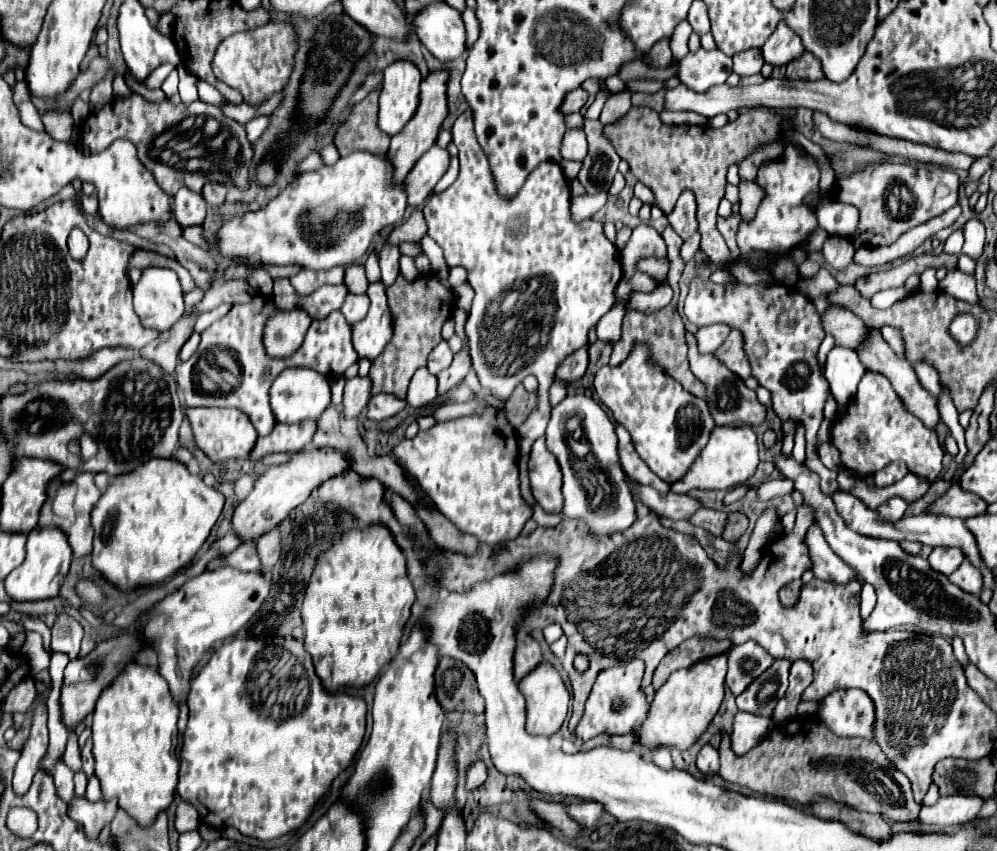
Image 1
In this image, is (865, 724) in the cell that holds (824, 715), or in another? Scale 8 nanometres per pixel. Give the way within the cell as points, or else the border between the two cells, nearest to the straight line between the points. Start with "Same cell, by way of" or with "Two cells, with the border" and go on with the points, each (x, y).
Same cell, by way of (853, 727)

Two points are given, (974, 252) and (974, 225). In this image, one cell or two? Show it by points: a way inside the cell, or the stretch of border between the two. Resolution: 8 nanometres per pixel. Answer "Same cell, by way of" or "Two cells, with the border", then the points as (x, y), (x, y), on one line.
Same cell, by way of (974, 239)

